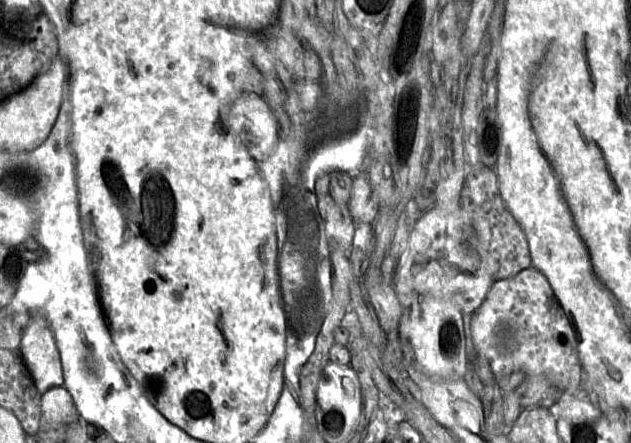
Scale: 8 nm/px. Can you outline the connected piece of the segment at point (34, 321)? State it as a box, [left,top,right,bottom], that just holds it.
[19,312,64,394]

